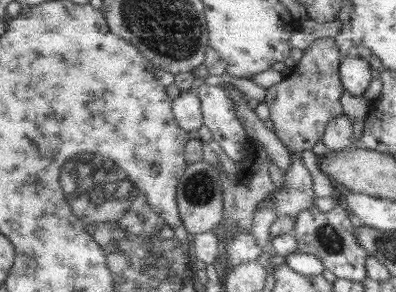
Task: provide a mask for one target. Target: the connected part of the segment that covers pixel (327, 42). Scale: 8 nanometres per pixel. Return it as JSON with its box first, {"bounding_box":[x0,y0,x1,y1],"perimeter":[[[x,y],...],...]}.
{"bounding_box":[264,37,345,154],"perimeter":[[[334,37],[317,38],[302,51],[302,58],[290,68],[291,72],[264,92],[264,103],[274,127],[274,135],[289,154],[302,154],[302,151],[310,150],[324,133],[326,124],[336,116],[343,116],[338,101],[345,92],[339,80],[341,58]]]}

